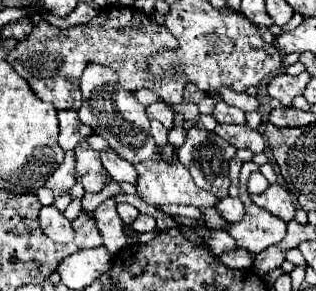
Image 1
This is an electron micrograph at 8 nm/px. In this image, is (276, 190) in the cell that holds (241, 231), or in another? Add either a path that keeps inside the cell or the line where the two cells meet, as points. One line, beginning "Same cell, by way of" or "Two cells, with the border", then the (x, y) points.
Two cells, with the border (250, 195), (251, 201), (257, 207), (266, 209), (269, 213), (281, 218), (287, 224)

